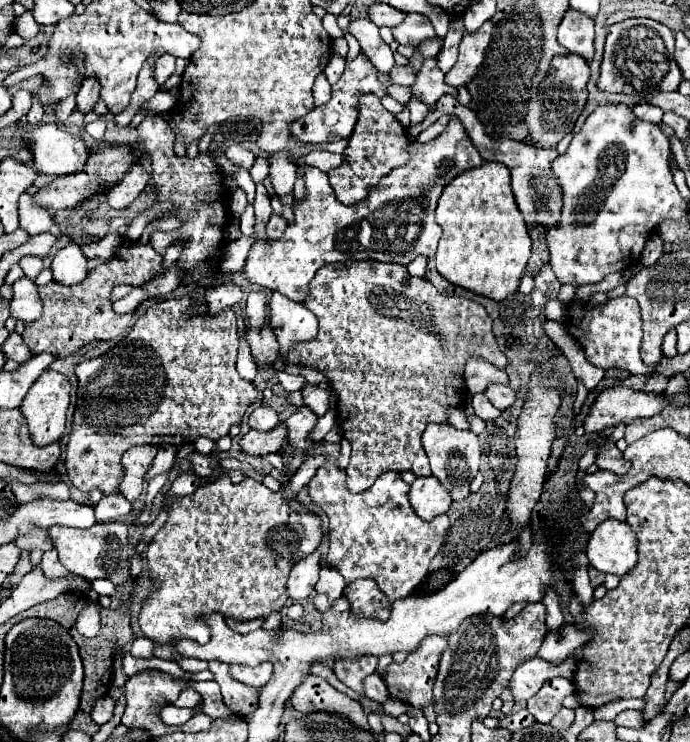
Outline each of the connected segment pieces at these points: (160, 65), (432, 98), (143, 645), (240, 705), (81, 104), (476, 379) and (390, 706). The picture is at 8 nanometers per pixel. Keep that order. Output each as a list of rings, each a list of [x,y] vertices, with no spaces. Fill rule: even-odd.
[[[165,54],[155,64],[155,78],[159,84],[165,84],[167,78],[175,72],[175,58],[171,54]]]
[[[425,58],[419,70],[419,76],[411,88],[413,98],[419,98],[423,104],[435,104],[443,94],[457,96],[455,88],[449,88],[443,80],[443,72],[437,66],[437,58]]]
[[[135,638],[133,646],[131,646],[131,656],[137,656],[137,658],[151,658],[153,650],[153,644],[149,638]]]
[[[209,662],[209,670],[215,674],[215,682],[221,686],[221,694],[223,694],[223,702],[225,706],[235,712],[235,714],[251,714],[253,708],[257,708],[257,694],[253,692],[253,688],[235,682],[229,676],[229,666],[223,662]]]
[[[89,76],[85,78],[79,94],[77,94],[77,110],[87,114],[93,110],[95,102],[99,98],[99,84],[97,84],[97,78],[95,76]]]
[[[469,360],[467,364],[467,386],[469,394],[477,394],[487,390],[491,384],[509,384],[507,374],[493,364],[485,364],[485,360]]]
[[[387,700],[385,706],[383,706],[383,710],[385,710],[389,716],[393,716],[393,718],[405,714],[405,712],[407,712],[405,708],[407,708],[407,704],[405,704],[405,702],[397,702],[397,700]]]

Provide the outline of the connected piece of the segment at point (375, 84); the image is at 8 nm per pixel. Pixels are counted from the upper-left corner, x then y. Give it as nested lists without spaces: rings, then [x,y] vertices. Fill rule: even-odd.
[[[359,54],[357,58],[347,60],[345,72],[341,74],[339,82],[333,84],[331,100],[323,106],[317,106],[313,112],[309,112],[307,116],[303,116],[301,120],[293,124],[293,138],[299,142],[307,142],[307,144],[337,142],[341,138],[349,138],[355,128],[357,116],[359,116],[359,98],[363,94],[375,94],[377,98],[383,98],[387,96],[387,84],[377,80],[377,68],[373,68],[373,64],[365,60],[365,54]]]

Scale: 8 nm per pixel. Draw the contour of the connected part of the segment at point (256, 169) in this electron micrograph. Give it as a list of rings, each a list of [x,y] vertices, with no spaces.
[[[257,156],[255,162],[253,162],[253,166],[249,168],[249,174],[251,174],[251,178],[253,178],[255,184],[259,184],[259,182],[263,182],[267,178],[267,174],[269,174],[269,164],[267,162],[269,160],[265,160],[263,156]]]

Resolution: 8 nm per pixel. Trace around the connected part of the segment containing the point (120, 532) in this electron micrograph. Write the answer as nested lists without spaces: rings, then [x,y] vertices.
[[[109,522],[109,524],[95,524],[87,530],[79,528],[53,525],[49,527],[49,536],[59,550],[61,564],[87,580],[109,578],[117,588],[123,588],[131,578],[129,564],[127,564],[127,548],[129,548],[129,532],[125,522]]]

